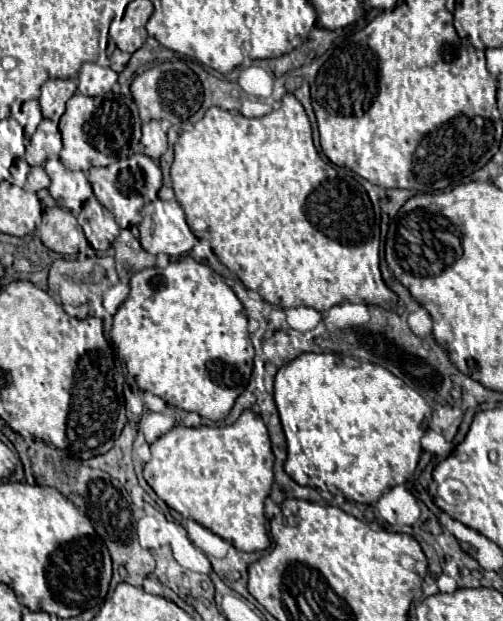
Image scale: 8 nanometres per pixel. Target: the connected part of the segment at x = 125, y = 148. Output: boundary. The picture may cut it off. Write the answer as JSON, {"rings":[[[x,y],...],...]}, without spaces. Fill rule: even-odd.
{"rings":[[[76,92],[60,118],[60,134],[64,148],[60,162],[70,170],[88,172],[92,166],[110,166],[112,162],[124,160],[138,150],[140,142],[140,116],[132,98],[122,94],[106,94],[104,98],[90,98]]]}

